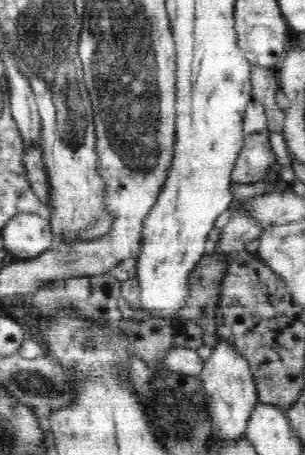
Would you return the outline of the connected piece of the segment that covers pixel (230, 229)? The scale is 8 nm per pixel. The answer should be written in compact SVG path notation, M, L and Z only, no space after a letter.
M234 211L230 221L221 229L219 240L213 244L219 253L228 255L228 263L237 252L244 252L246 245L258 239L263 229L248 212Z

